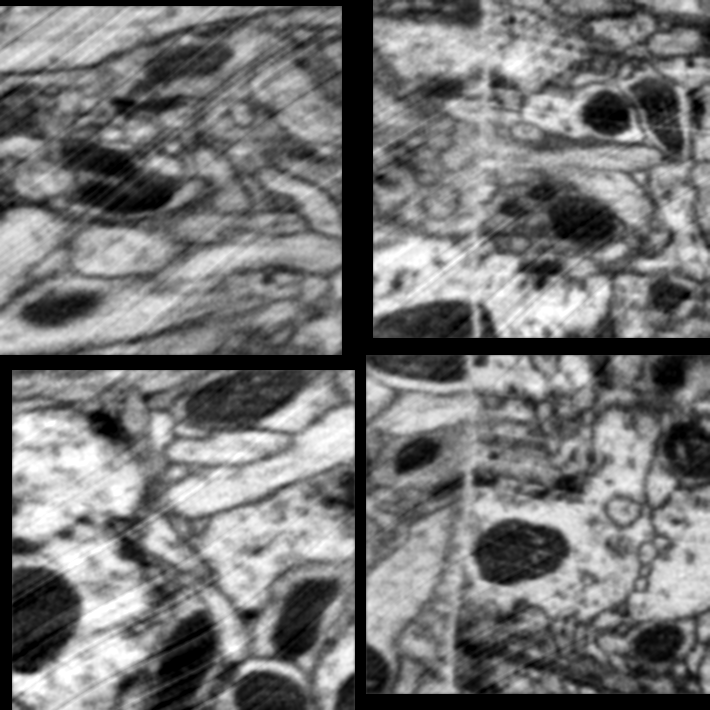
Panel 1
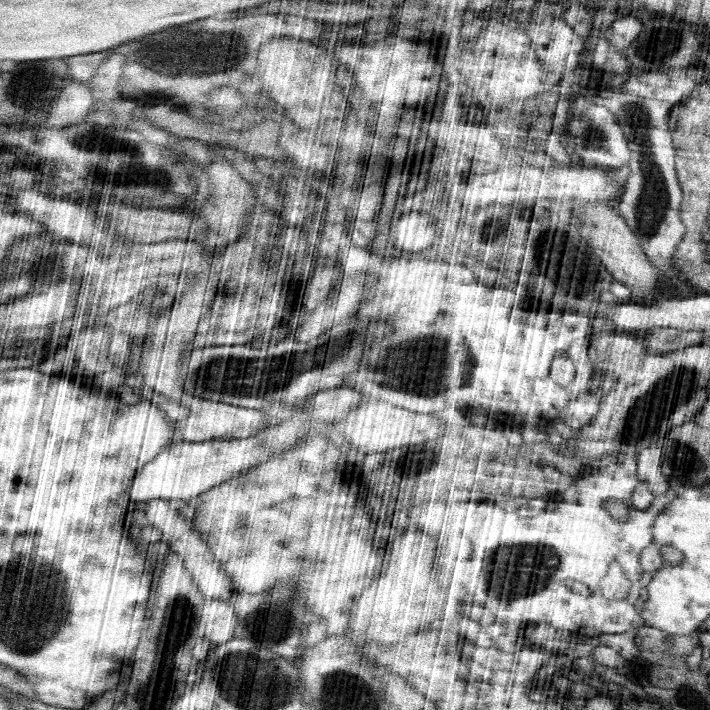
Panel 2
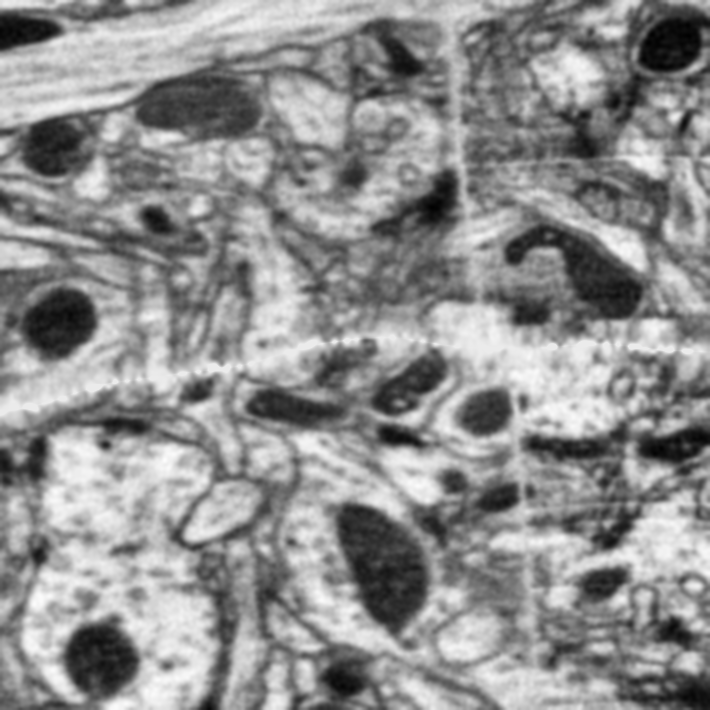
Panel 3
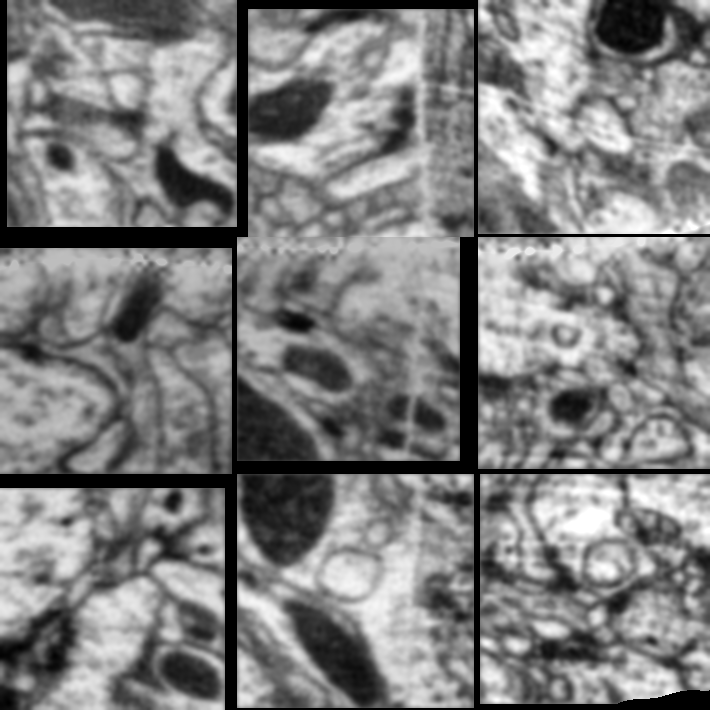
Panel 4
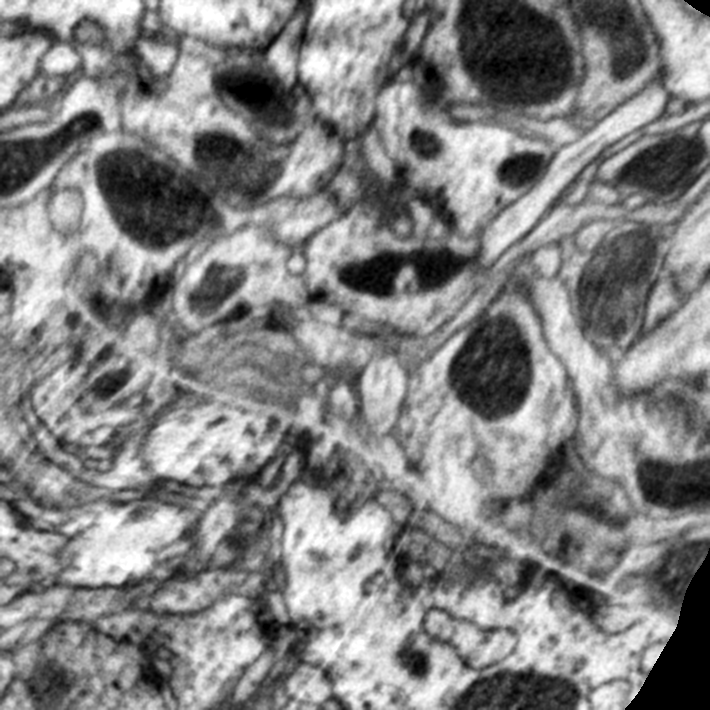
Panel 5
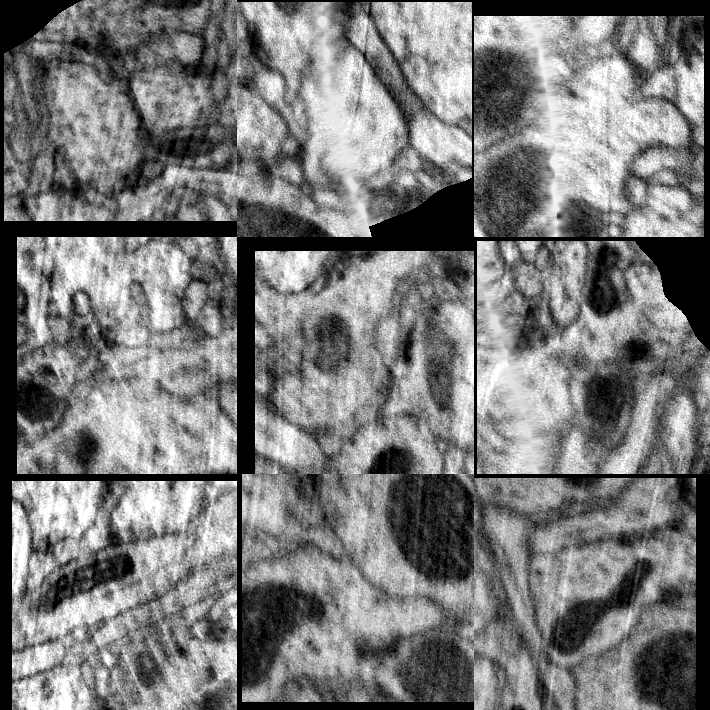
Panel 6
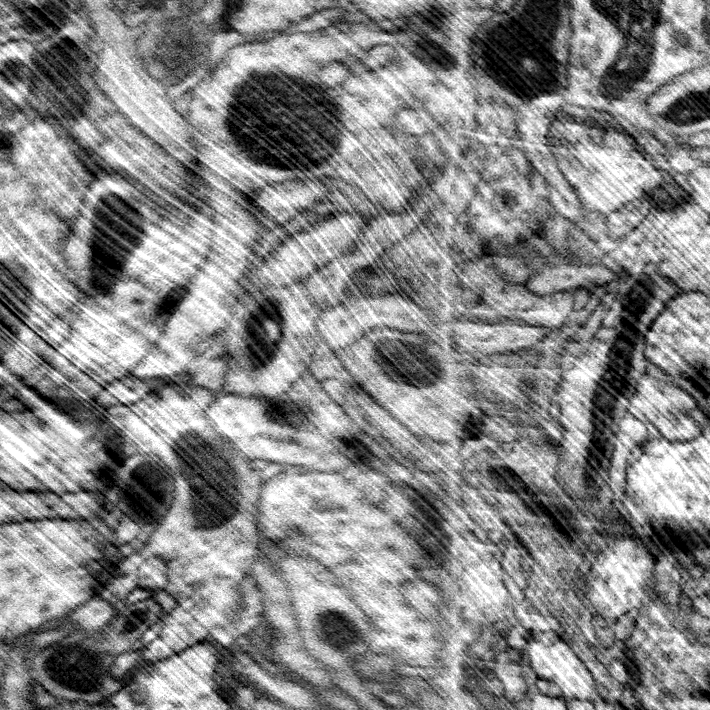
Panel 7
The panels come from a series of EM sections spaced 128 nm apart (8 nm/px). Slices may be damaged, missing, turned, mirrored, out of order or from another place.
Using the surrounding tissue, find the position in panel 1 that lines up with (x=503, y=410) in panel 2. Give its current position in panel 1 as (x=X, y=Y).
(x=520, y=390)

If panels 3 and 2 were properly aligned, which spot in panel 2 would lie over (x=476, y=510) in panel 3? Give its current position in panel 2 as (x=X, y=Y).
(x=406, y=466)

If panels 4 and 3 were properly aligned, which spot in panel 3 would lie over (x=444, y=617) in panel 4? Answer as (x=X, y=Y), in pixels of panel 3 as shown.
(x=571, y=662)

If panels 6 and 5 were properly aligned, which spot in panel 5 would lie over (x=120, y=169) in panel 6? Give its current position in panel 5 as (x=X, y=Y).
(x=244, y=608)

